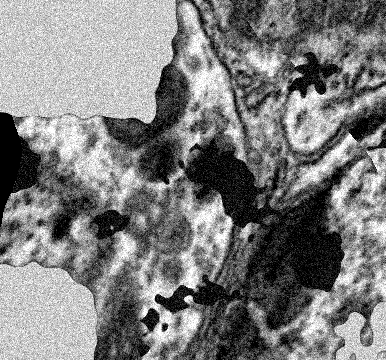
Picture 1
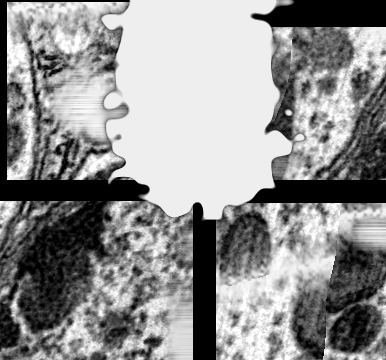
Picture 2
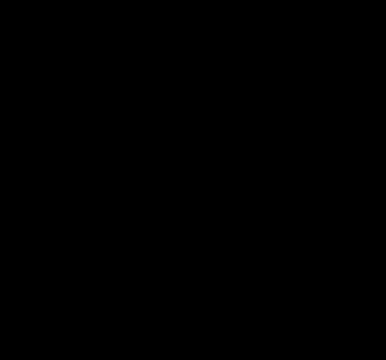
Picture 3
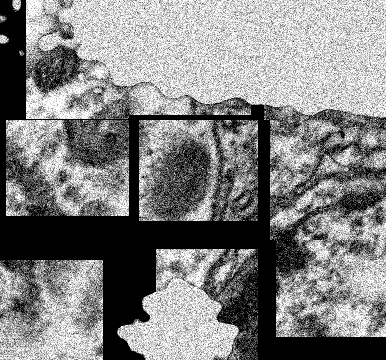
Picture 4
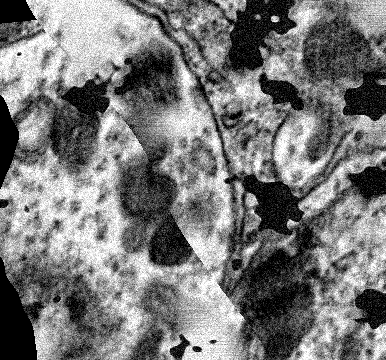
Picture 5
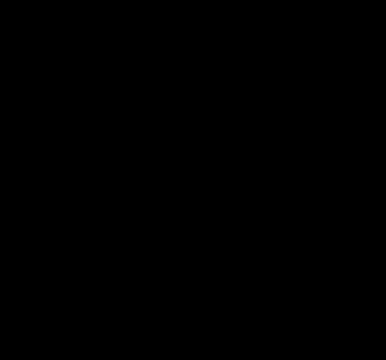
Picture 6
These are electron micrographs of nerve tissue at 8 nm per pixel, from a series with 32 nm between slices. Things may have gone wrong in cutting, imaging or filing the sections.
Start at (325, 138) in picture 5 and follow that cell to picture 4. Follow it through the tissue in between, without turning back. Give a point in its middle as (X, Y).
(292, 160)

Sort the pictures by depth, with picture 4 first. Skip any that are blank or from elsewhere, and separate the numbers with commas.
4, 1, 2, 5

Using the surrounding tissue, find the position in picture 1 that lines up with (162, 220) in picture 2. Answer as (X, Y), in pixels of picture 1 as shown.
(385, 201)

